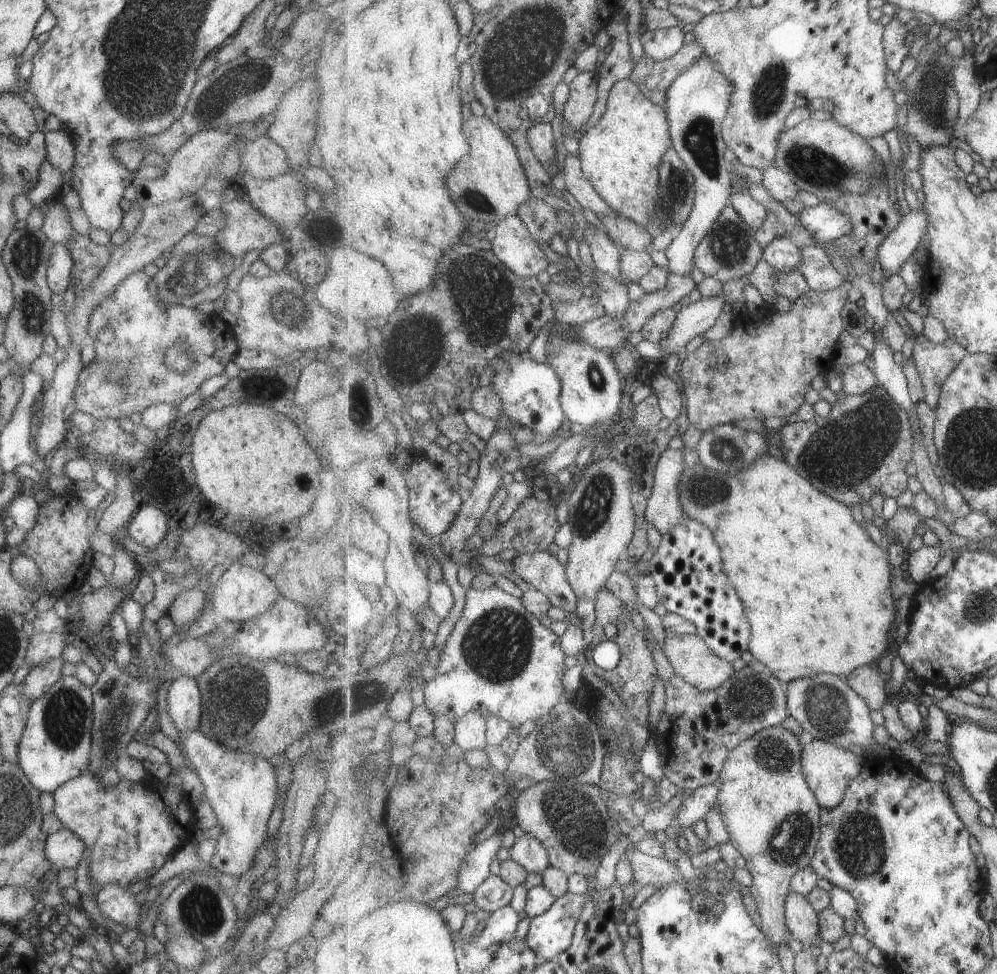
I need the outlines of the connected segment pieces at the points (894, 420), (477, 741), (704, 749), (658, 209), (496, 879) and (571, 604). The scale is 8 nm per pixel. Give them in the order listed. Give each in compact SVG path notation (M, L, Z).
M884 384L876 386L874 390L870 390L868 394L856 395L847 395L846 398L840 399L833 405L834 410L827 416L821 417L817 415L816 418L813 418L808 421L798 421L797 423L785 424L778 433L782 436L782 443L780 444L786 460L789 463L792 463L792 466L795 466L800 474L804 475L804 478L808 478L820 492L836 498L840 502L847 504L848 506L862 506L863 502L870 502L871 498L874 498L878 492L884 492L884 496L888 498L899 498L901 494L904 494L908 490L908 480L910 480L910 475L906 472L906 466L910 464L912 459L915 457L915 442L914 442L914 430L912 430L912 422L910 422L910 414L908 410L904 410L904 406L886 390Z
M478 712L466 714L457 721L456 743L464 750L482 748L489 744L488 719Z
M750 666L718 690L706 692L675 674L667 684L666 697L667 711L657 726L651 727L651 733L657 740L665 776L680 789L720 783L732 750L761 730L781 726L792 718L789 683L768 670L754 672Z
M632 77L618 82L613 88L608 110L602 116L602 120L589 130L580 140L580 154L585 168L585 173L604 197L604 200L618 210L620 216L630 218L638 226L644 226L653 234L662 233L660 227L673 227L672 218L664 204L668 204L666 198L680 198L680 196L666 196L664 194L663 175L660 167L667 156L668 150L675 146L671 132L671 120L667 108L657 103L654 99L644 94L639 83L634 82Z
M493 874L473 895L478 908L491 915L508 906L514 900L514 894L516 890L504 880L502 875Z
M549 551L537 553L522 553L514 563L515 577L526 586L534 585L550 598L553 606L563 608L567 613L577 612L579 596L570 582L567 566L560 562L560 558L550 554Z

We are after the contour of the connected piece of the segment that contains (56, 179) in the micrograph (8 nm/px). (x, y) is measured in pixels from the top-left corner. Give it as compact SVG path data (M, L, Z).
M46 159L39 168L40 174L36 186L26 194L26 198L35 207L45 207L60 192L62 187L62 174L58 168L54 168Z

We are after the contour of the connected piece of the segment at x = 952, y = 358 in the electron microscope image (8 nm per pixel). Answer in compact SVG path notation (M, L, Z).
M924 334L915 337L913 357L926 386L926 402L933 410L939 408L944 384L969 354L969 350L952 337L942 344L932 342Z

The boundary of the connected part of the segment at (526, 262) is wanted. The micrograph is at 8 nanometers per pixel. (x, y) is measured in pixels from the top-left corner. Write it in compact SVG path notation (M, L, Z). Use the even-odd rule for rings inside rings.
M512 215L496 225L497 236L494 251L522 278L540 276L550 268L546 250L528 229L523 218Z

